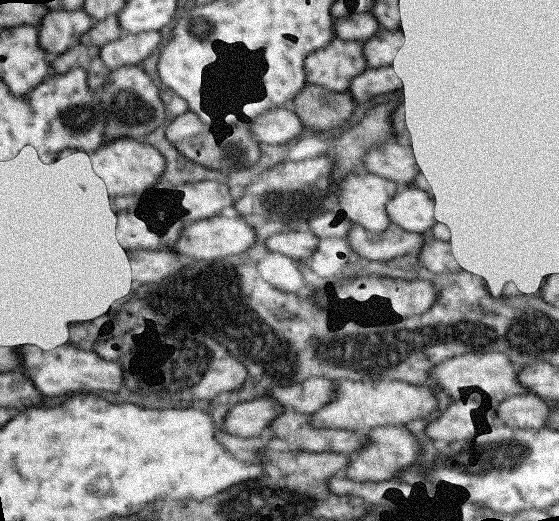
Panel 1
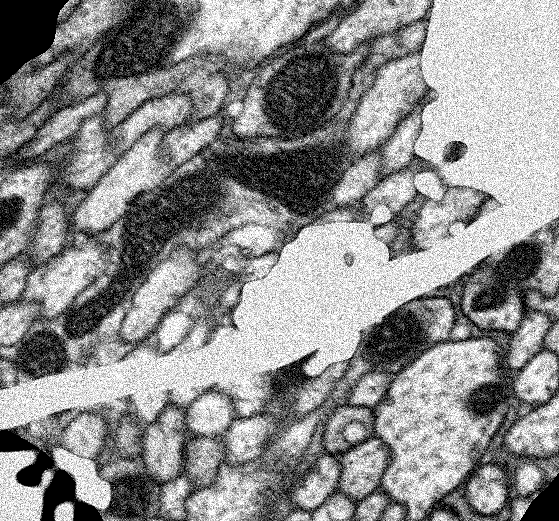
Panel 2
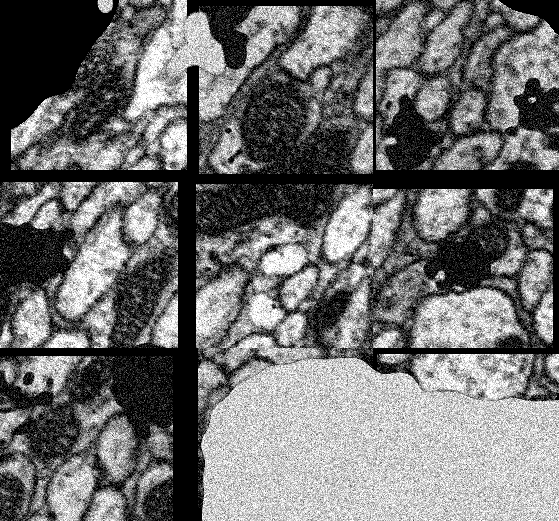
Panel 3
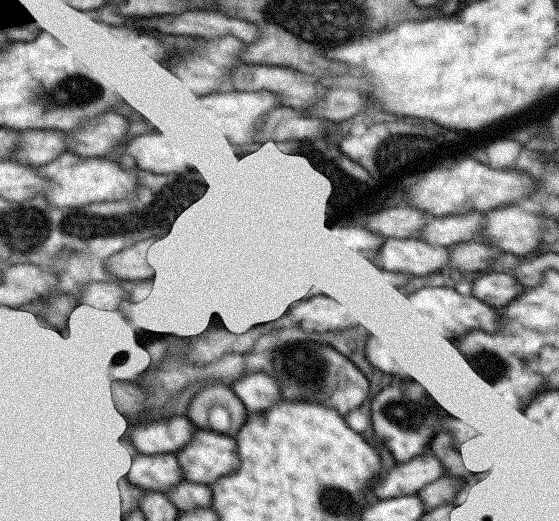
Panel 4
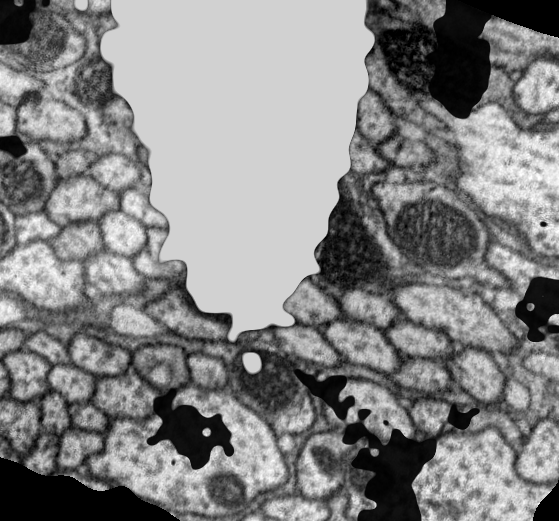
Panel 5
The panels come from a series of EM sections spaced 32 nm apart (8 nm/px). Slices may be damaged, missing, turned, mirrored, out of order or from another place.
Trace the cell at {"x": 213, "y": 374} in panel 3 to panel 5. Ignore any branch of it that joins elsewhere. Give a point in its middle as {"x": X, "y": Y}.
{"x": 118, "y": 172}

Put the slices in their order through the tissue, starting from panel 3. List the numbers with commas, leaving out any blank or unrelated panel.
3, 1, 4, 2, 5

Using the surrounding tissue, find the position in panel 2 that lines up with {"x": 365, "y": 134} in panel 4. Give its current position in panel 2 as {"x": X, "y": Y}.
{"x": 243, "y": 108}

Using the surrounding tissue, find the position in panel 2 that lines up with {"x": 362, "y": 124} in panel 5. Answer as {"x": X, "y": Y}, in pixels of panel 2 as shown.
{"x": 174, "y": 120}

